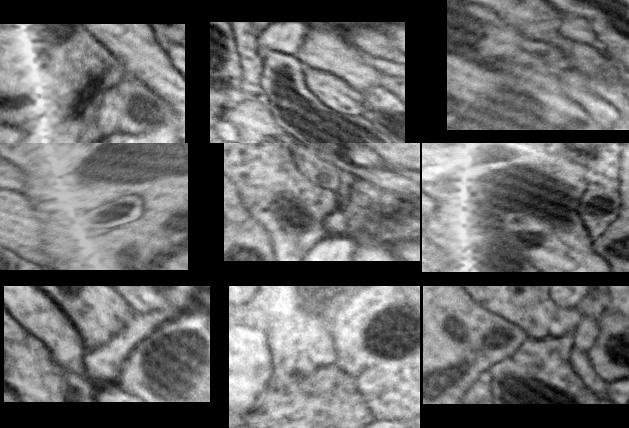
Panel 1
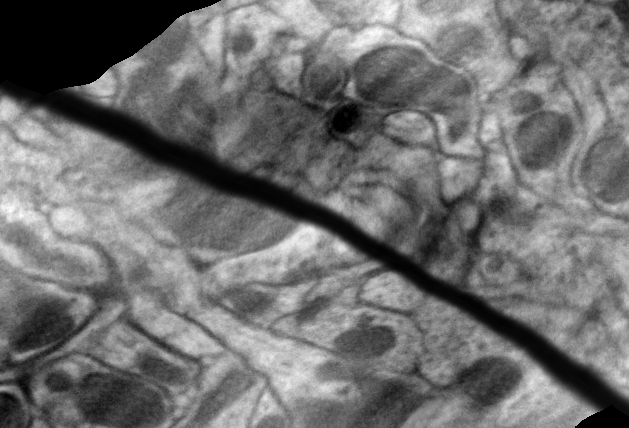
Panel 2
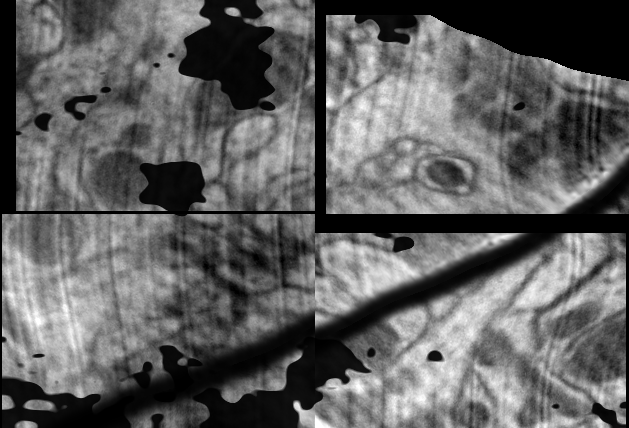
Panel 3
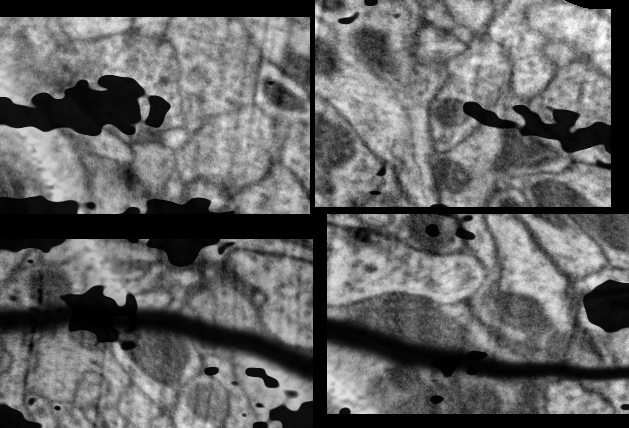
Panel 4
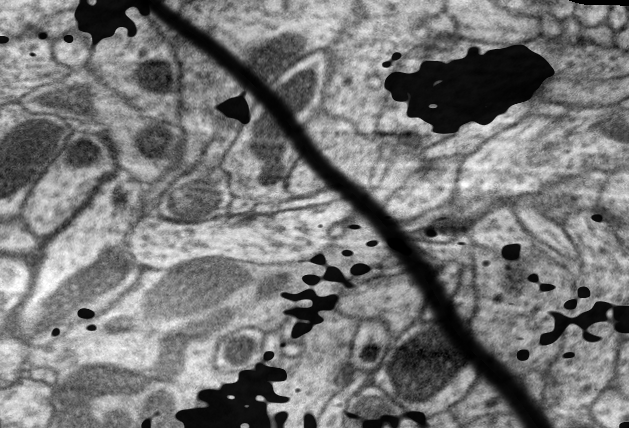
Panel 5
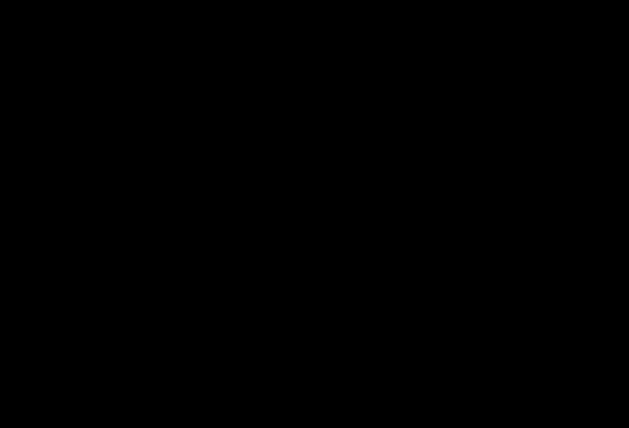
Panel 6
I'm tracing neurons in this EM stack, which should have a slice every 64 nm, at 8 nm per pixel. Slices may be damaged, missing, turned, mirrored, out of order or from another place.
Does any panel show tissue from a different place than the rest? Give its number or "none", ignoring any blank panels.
none

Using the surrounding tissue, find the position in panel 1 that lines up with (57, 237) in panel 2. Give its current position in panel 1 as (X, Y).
(590, 18)

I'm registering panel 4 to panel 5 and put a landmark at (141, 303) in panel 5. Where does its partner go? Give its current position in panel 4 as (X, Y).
(467, 339)

